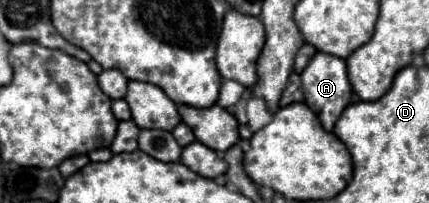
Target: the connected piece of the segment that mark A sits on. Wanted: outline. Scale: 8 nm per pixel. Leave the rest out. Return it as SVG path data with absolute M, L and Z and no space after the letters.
M315 53L315 57L309 61L309 65L301 73L301 85L305 93L305 103L317 113L321 125L327 131L333 131L335 121L343 113L343 109L349 105L351 99L351 85L347 81L347 69L345 69L345 59L327 55L327 53Z

